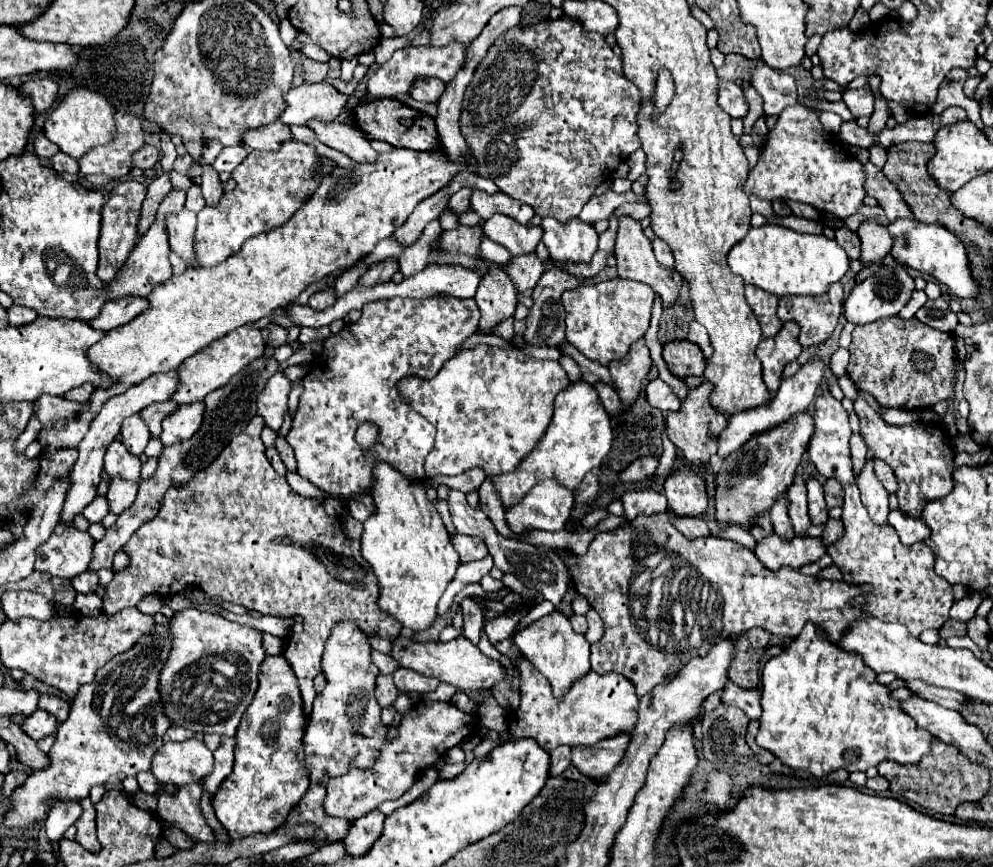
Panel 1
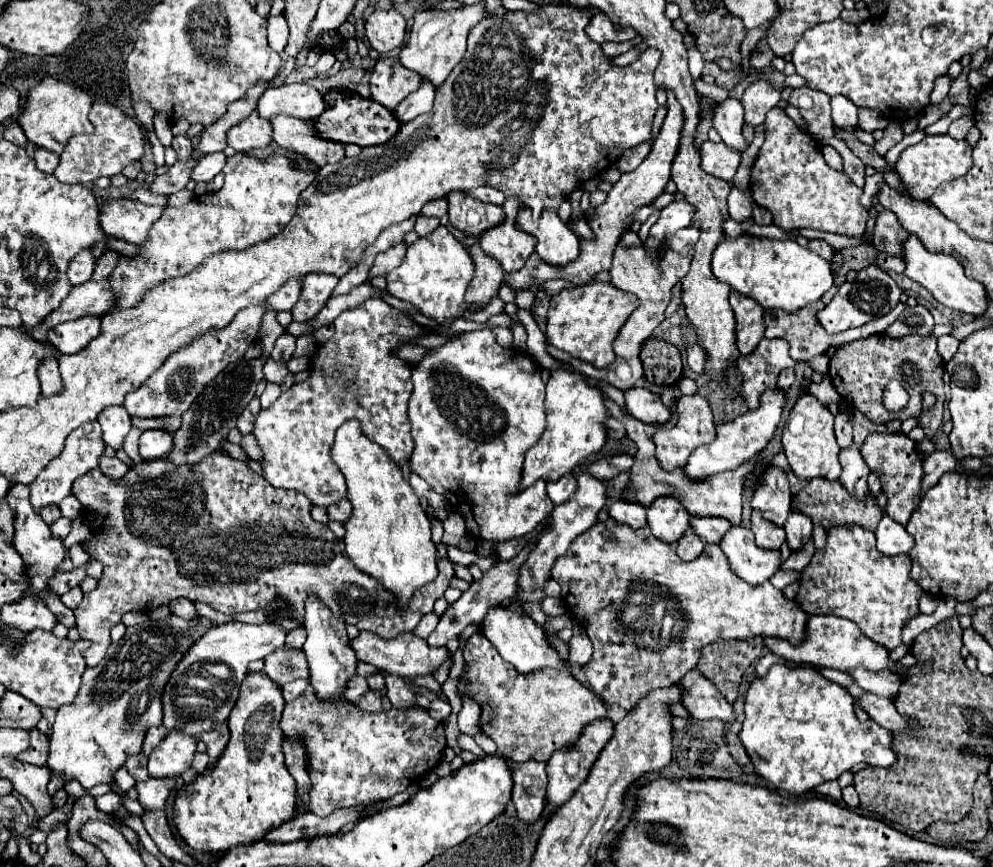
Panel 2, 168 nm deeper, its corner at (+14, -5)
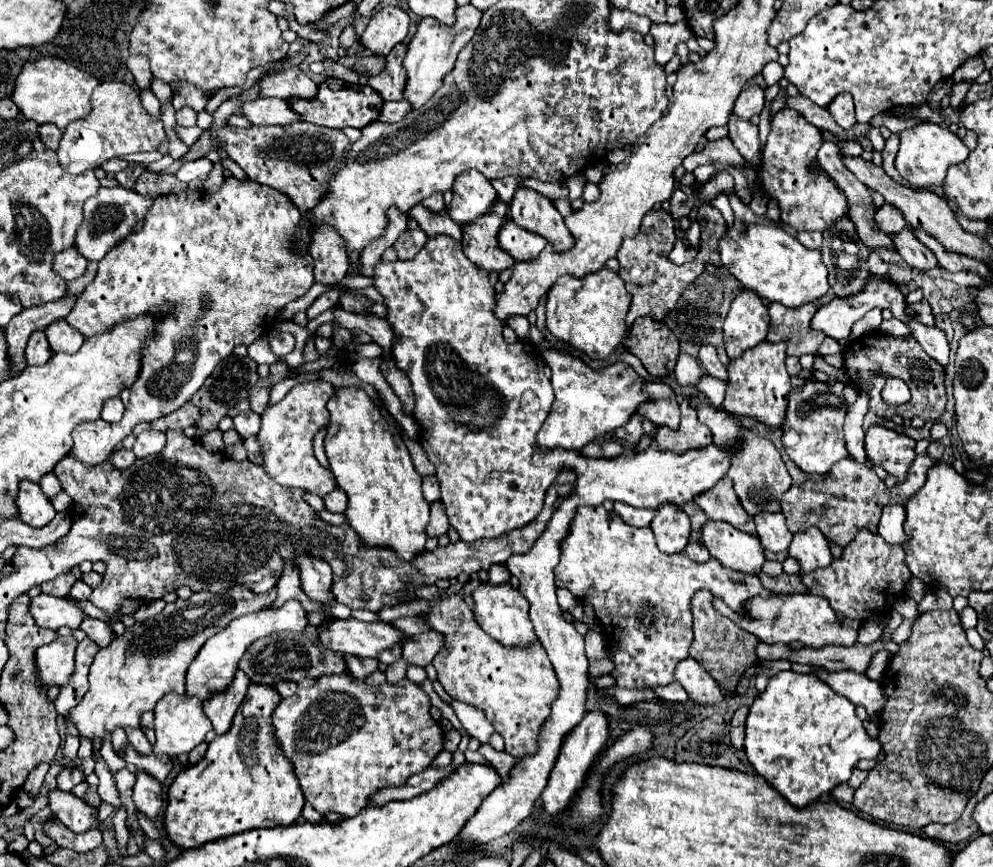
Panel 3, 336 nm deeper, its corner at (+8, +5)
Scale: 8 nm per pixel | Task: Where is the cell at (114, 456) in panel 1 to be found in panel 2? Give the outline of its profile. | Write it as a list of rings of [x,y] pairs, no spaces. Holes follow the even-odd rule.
[[[102,457],[102,459],[100,459],[100,471],[102,471],[106,477],[118,481],[118,479],[122,479],[122,477],[126,475],[128,465],[124,465],[118,457]]]

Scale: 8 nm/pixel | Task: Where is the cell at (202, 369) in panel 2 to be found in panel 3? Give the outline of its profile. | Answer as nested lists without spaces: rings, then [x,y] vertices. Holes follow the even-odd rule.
[[[234,175],[224,179],[224,185],[216,193],[206,193],[202,189],[186,189],[174,195],[162,195],[148,209],[144,227],[128,235],[112,253],[108,253],[100,265],[96,279],[86,287],[76,301],[76,309],[68,315],[72,327],[76,327],[84,337],[108,331],[114,323],[132,319],[144,311],[162,309],[166,303],[174,305],[174,311],[164,315],[158,323],[156,337],[148,341],[142,357],[142,369],[136,383],[122,391],[124,417],[118,423],[107,423],[102,419],[84,421],[74,427],[74,447],[70,457],[86,463],[98,465],[108,459],[116,443],[132,433],[136,423],[152,421],[164,417],[192,399],[192,395],[204,385],[206,377],[216,369],[216,365],[234,353],[234,347],[244,343],[250,345],[258,337],[266,335],[276,321],[276,313],[290,301],[302,297],[312,285],[312,257],[308,253],[294,255],[292,239],[296,235],[302,213],[282,191],[268,185],[258,185],[252,179],[236,179]]]

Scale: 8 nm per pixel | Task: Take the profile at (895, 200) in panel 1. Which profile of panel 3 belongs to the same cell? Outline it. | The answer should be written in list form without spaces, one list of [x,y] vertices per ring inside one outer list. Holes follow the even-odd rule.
[[[904,227],[900,233],[890,235],[890,237],[892,237],[894,249],[900,253],[900,257],[910,267],[914,267],[914,269],[934,269],[938,265],[936,255],[916,239],[912,227]]]

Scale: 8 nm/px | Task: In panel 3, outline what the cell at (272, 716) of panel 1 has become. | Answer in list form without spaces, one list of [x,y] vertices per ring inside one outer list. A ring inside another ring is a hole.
[[[250,683],[234,715],[232,729],[208,745],[202,761],[186,767],[174,779],[168,789],[164,823],[176,845],[192,849],[258,827],[292,825],[300,817],[304,793],[292,763],[276,741],[272,725],[272,711],[280,699],[272,685]]]

